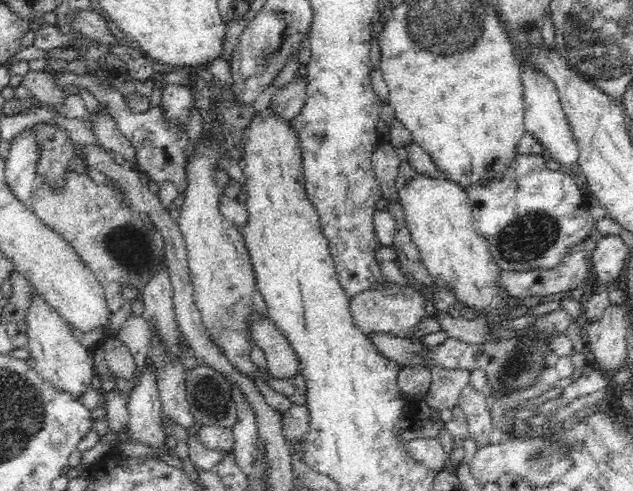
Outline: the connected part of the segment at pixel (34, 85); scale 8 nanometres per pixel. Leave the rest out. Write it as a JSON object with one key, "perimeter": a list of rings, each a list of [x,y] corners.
{"perimeter":[[[28,71],[23,77],[21,85],[32,92],[36,103],[40,102],[44,106],[54,105],[54,110],[61,109],[65,92],[57,87],[54,75],[40,71]]]}

